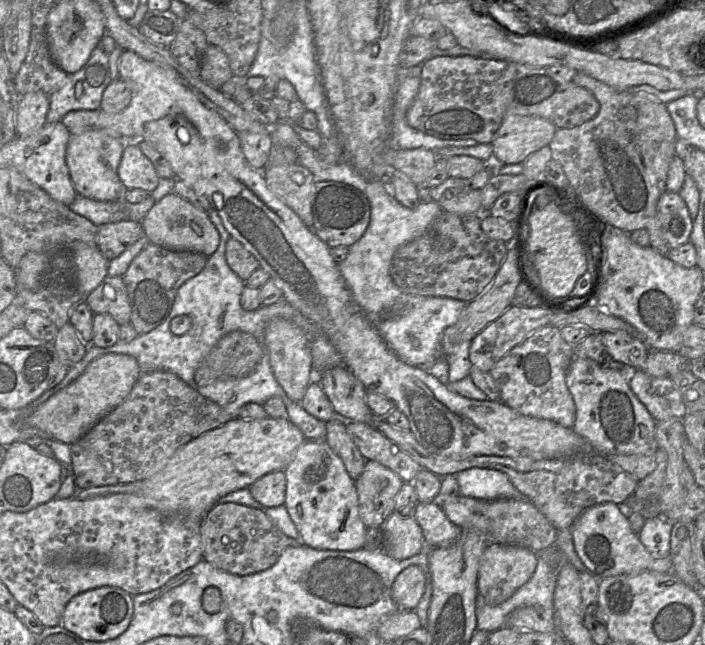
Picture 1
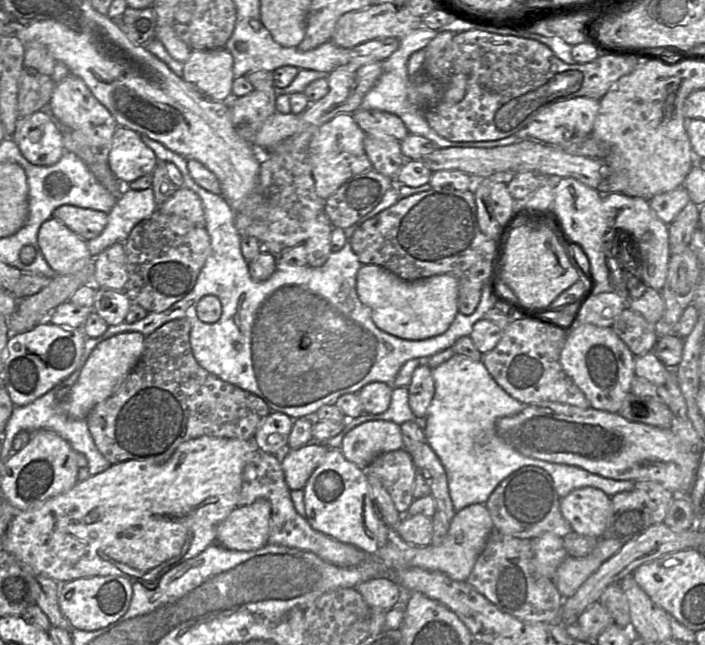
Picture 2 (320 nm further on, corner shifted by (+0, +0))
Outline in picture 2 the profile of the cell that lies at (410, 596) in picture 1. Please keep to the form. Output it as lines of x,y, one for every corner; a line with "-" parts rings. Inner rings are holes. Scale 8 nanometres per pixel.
386,578
370,579
355,587
370,609
388,611
399,600
399,585

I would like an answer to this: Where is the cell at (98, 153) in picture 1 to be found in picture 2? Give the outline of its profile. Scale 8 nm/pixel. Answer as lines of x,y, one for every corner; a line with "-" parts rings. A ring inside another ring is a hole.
69,73
69,75
55,85
48,105
48,112
59,125
66,125
73,129
81,130
89,139
91,145
98,148
108,148
109,155
112,137
119,125
109,110
92,94
88,86
80,77

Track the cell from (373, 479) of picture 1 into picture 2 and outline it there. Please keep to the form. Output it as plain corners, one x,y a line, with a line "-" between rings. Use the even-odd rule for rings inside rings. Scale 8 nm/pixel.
404,448
379,455
364,470
366,475
380,479
400,514
407,514
414,501
417,471
411,455

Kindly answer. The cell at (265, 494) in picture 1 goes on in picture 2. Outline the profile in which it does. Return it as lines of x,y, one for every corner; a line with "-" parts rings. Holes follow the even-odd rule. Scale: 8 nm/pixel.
309,443
291,450
282,461
285,481
292,490
304,489
315,469
323,462
330,448
324,443

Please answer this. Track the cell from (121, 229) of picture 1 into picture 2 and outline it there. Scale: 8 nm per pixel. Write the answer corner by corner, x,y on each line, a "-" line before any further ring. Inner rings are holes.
72,205
58,207
53,217
85,241
98,237
108,223
108,213

